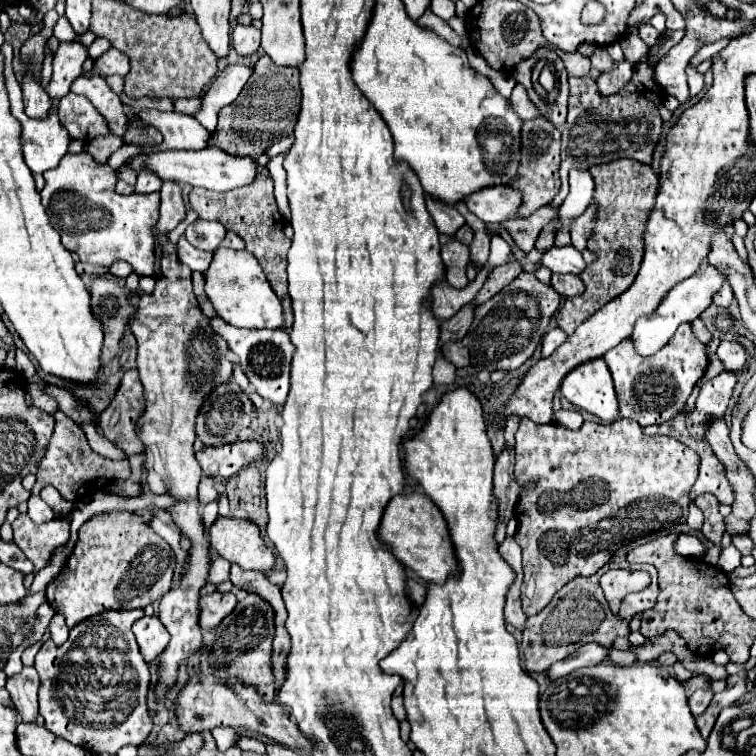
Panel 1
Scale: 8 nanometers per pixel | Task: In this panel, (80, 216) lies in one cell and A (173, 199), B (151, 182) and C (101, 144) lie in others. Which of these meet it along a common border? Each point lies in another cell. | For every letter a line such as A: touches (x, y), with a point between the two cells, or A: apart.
A: touches (154, 233)
B: touches (147, 193)
C: touches (93, 159)

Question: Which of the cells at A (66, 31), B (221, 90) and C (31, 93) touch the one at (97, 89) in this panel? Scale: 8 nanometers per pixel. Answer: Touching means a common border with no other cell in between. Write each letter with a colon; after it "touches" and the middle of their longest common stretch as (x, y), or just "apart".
A: apart
B: apart
C: apart

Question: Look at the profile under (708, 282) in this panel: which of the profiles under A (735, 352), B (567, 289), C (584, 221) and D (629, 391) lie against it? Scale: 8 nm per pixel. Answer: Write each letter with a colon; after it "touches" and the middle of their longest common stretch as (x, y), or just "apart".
A: apart
B: apart
C: apart
D: touches (661, 346)

